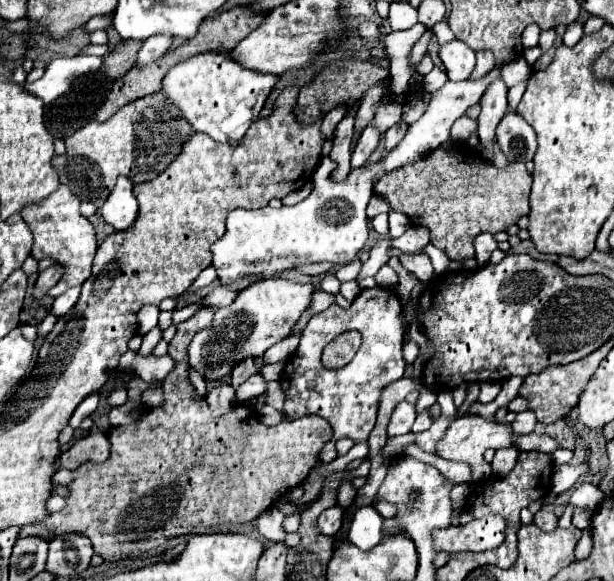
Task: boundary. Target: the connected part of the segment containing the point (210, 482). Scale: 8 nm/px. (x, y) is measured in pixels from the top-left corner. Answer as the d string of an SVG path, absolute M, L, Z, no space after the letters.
M215 307L199 309L191 319L177 325L177 335L169 343L169 355L177 365L163 383L163 405L147 409L143 417L131 425L111 427L105 433L111 443L109 459L103 463L85 461L73 469L73 481L67 483L67 505L61 511L47 515L47 519L39 525L25 525L19 537L37 535L43 539L53 539L55 535L77 531L91 539L95 553L99 553L105 561L137 557L147 551L149 539L195 533L197 527L251 521L267 511L275 499L283 497L307 479L309 471L319 461L319 451L331 439L331 427L321 417L305 415L295 421L281 421L279 425L269 427L261 423L259 413L247 403L237 403L231 411L227 411L227 415L215 417L211 415L211 407L205 399L193 399L193 385L185 375L187 347L195 333L211 325L215 311Z

